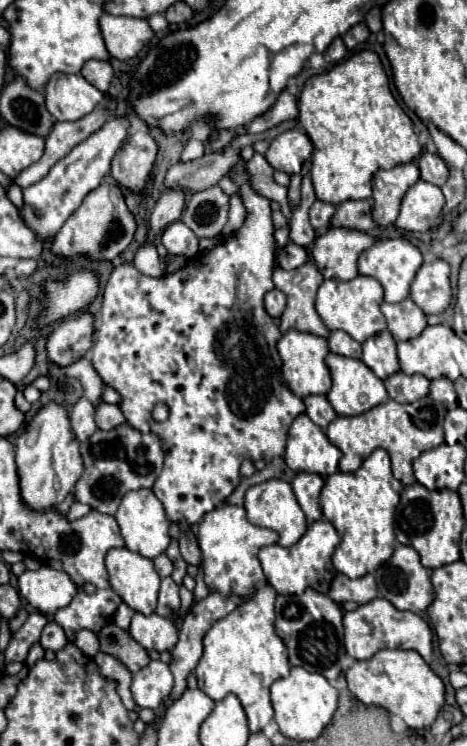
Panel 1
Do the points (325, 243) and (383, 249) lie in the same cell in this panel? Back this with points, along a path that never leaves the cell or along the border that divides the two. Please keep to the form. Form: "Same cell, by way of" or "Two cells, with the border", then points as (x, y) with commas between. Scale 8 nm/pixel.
Two cells, with the border (359, 275), (357, 267), (358, 258), (364, 250), (375, 244), (377, 239)

